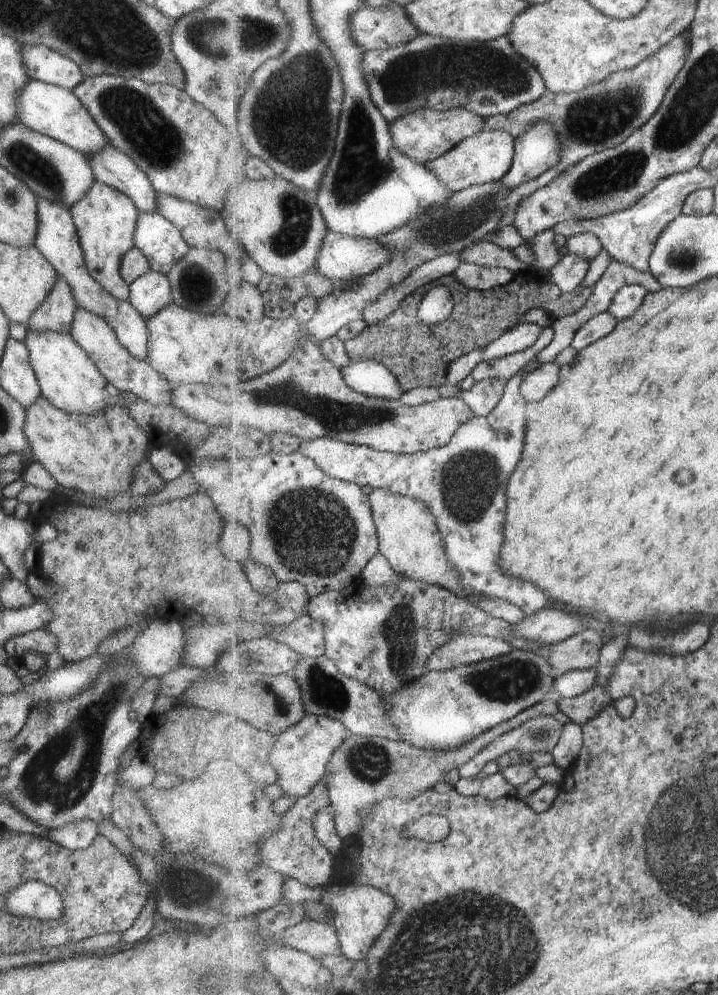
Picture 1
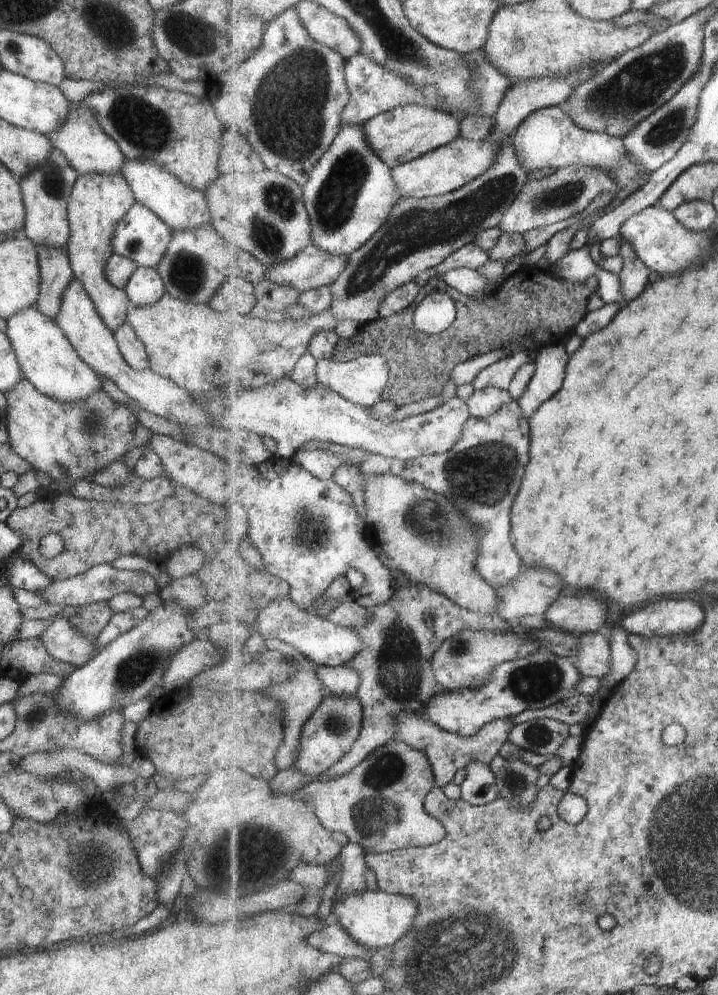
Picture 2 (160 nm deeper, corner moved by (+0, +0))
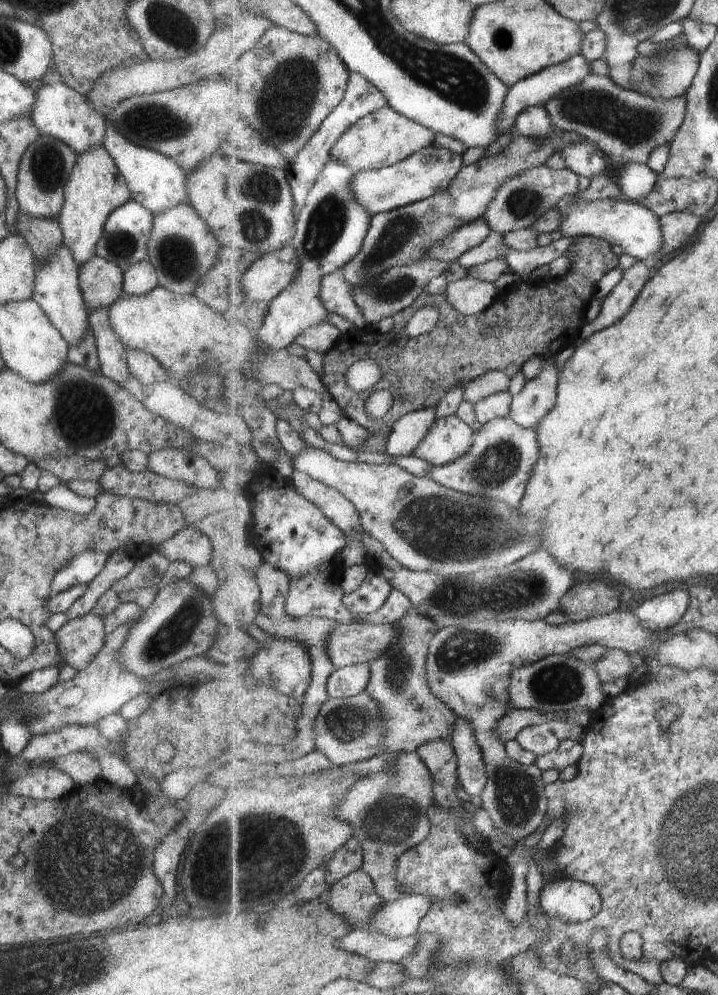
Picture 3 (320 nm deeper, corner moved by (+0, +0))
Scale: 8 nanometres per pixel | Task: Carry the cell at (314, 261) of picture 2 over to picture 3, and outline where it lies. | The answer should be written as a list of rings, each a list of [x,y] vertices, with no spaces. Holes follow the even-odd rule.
[[[291,244],[285,246],[283,249],[273,251],[263,255],[257,259],[244,274],[243,286],[244,292],[247,296],[247,303],[250,300],[253,302],[270,303],[277,298],[279,294],[286,290],[286,288],[294,281],[294,276],[299,268],[299,261],[295,249]]]

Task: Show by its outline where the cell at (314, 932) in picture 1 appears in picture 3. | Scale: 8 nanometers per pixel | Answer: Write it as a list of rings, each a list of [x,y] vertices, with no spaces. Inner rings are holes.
[[[355,929],[342,940],[342,944],[348,951],[369,957],[376,963],[381,961],[401,963],[403,958],[417,948],[420,941],[418,936],[421,934],[407,938],[391,938],[379,931]]]

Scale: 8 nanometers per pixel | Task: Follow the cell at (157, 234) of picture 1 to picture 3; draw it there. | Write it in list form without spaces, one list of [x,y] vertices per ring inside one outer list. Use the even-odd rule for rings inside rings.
[[[129,198],[116,206],[103,221],[99,238],[95,241],[94,254],[116,264],[122,271],[129,265],[146,260],[146,242],[151,230],[152,212]]]

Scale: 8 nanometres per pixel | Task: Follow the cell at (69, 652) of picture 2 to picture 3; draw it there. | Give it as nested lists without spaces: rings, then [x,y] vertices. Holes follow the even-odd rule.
[[[89,613],[74,619],[68,619],[61,628],[54,632],[54,642],[62,658],[62,665],[68,664],[76,671],[83,670],[103,646],[106,635],[103,631],[103,618],[100,616]]]

